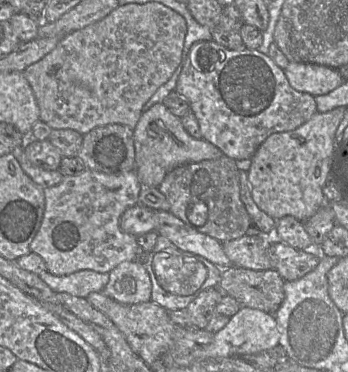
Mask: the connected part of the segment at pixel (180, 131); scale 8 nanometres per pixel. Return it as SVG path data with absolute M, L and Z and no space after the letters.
M163 103L142 112L133 129L135 147L134 171L142 186L158 187L168 172L181 165L221 158L222 151L204 139L193 138L183 127L181 118L173 115Z

